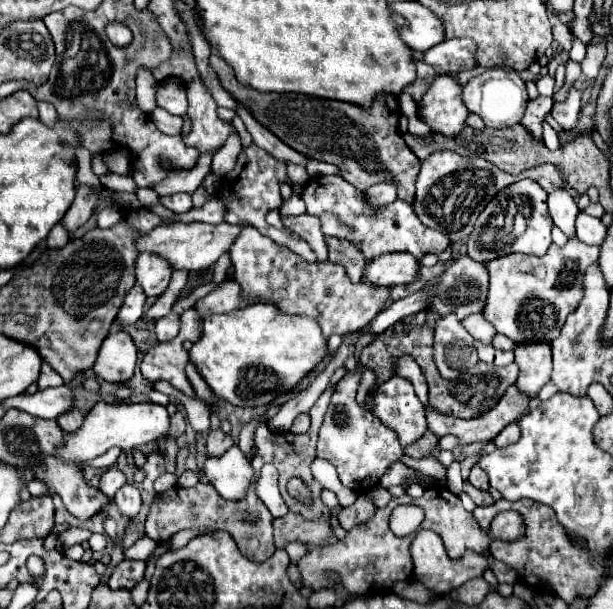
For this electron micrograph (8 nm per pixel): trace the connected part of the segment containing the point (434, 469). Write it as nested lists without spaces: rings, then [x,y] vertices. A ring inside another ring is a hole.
[[[403,457],[401,459],[403,465],[407,465],[409,469],[415,469],[415,471],[421,471],[425,475],[431,475],[431,477],[437,477],[441,485],[445,485],[445,475],[447,475],[447,469],[435,459],[435,457],[425,457],[425,459],[409,459],[409,457]]]

